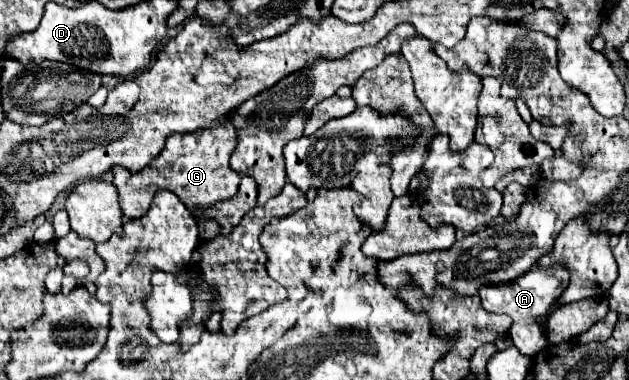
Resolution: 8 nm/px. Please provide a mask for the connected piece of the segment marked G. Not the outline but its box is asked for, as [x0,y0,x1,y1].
[112,119,240,219]

